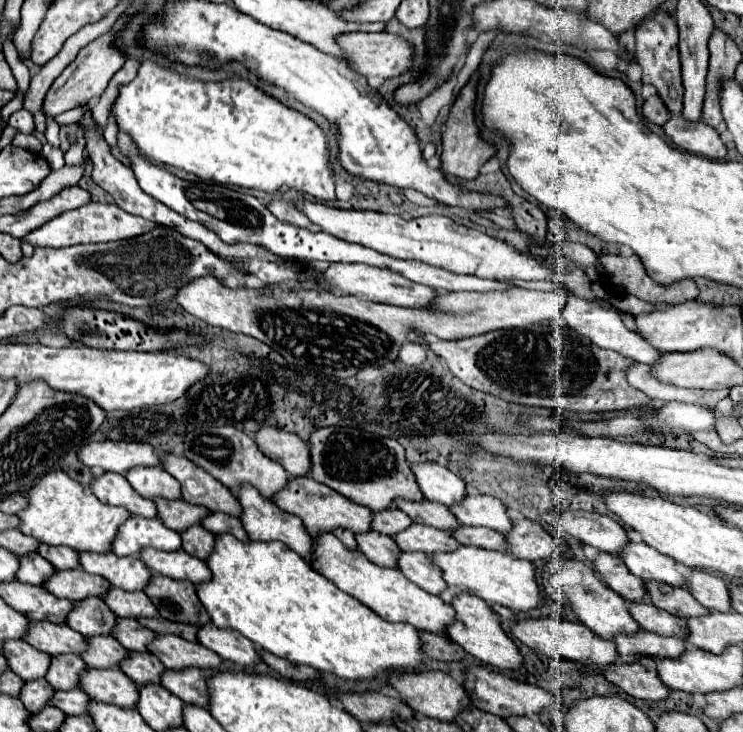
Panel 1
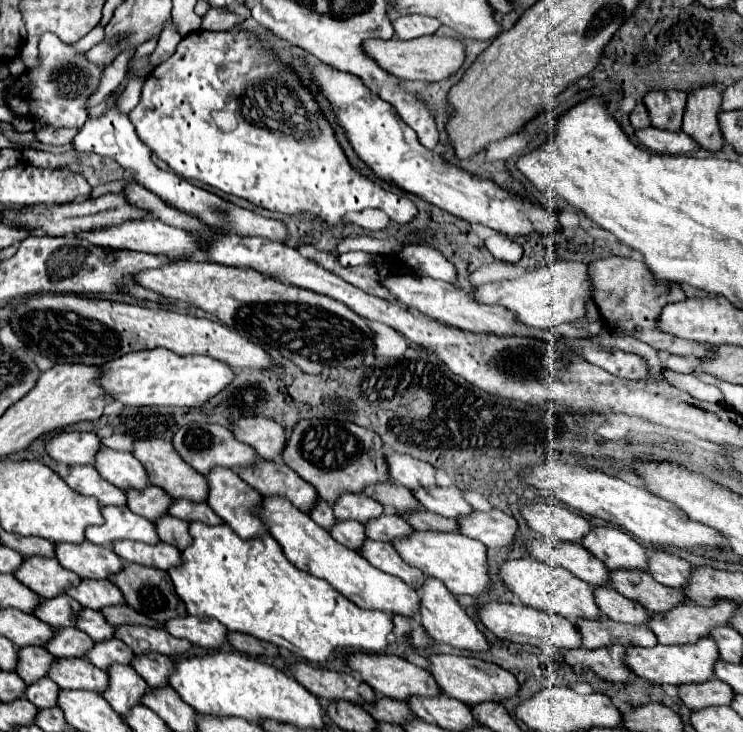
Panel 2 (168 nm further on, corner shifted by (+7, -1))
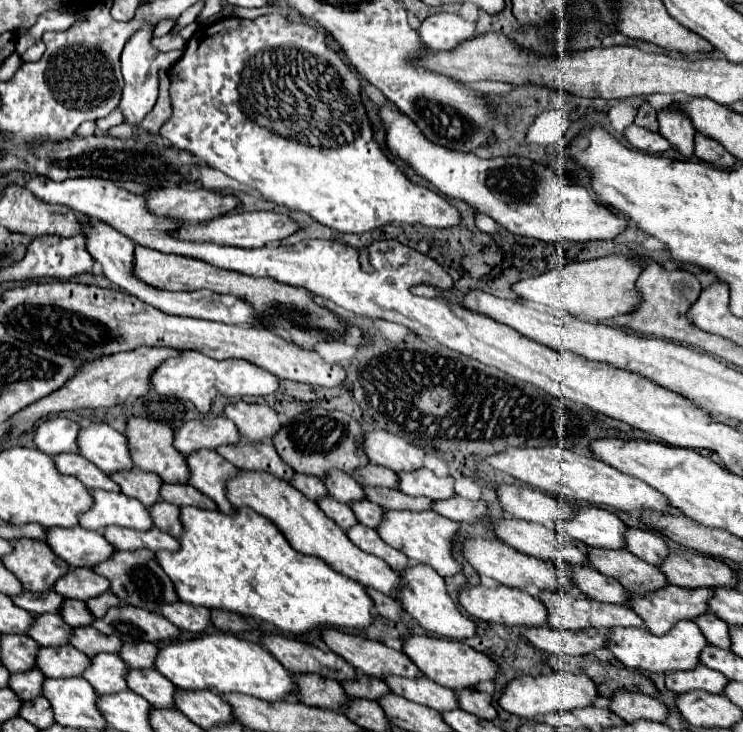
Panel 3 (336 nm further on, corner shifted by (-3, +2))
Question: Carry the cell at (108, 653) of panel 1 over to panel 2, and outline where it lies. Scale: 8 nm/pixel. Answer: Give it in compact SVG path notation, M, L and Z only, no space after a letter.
M61 628L55 630L55 638L45 644L45 648L55 658L85 658L89 648L93 648L95 640L85 636L85 632L77 628Z

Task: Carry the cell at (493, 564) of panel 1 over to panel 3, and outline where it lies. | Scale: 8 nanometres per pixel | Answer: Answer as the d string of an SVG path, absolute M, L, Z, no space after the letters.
M391 509L391 511L383 513L383 521L377 525L377 533L387 545L403 551L411 561L425 563L425 565L433 567L441 577L449 577L449 575L461 573L461 565L455 561L453 549L451 549L457 527L459 527L459 523L435 513L433 509L429 509L429 511Z

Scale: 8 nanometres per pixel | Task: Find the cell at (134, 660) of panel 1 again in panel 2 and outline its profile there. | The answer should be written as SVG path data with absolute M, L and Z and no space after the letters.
M105 640L97 642L93 650L89 650L87 658L91 664L95 664L101 670L109 670L113 664L131 664L135 652L121 640Z

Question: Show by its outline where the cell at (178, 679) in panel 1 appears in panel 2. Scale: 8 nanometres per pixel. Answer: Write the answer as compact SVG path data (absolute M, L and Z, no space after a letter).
M149 652L145 656L135 656L131 666L137 670L137 674L141 674L145 678L145 682L151 688L167 686L169 676L175 670L175 662L171 658L167 658L167 656L157 654L157 652Z

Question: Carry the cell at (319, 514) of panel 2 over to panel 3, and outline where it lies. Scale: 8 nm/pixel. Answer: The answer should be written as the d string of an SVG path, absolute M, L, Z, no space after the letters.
M295 473L289 483L291 483L295 489L299 489L299 491L301 491L307 499L311 499L311 501L315 501L315 499L327 495L327 489L325 489L325 485L323 485L323 481L321 481L319 477L307 477L307 475L303 475L303 473Z

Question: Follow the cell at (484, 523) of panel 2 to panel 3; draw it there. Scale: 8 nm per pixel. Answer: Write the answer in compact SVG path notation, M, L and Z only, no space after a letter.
M449 497L447 501L433 501L433 511L453 521L479 521L485 517L487 507L483 501L471 501L465 497Z

